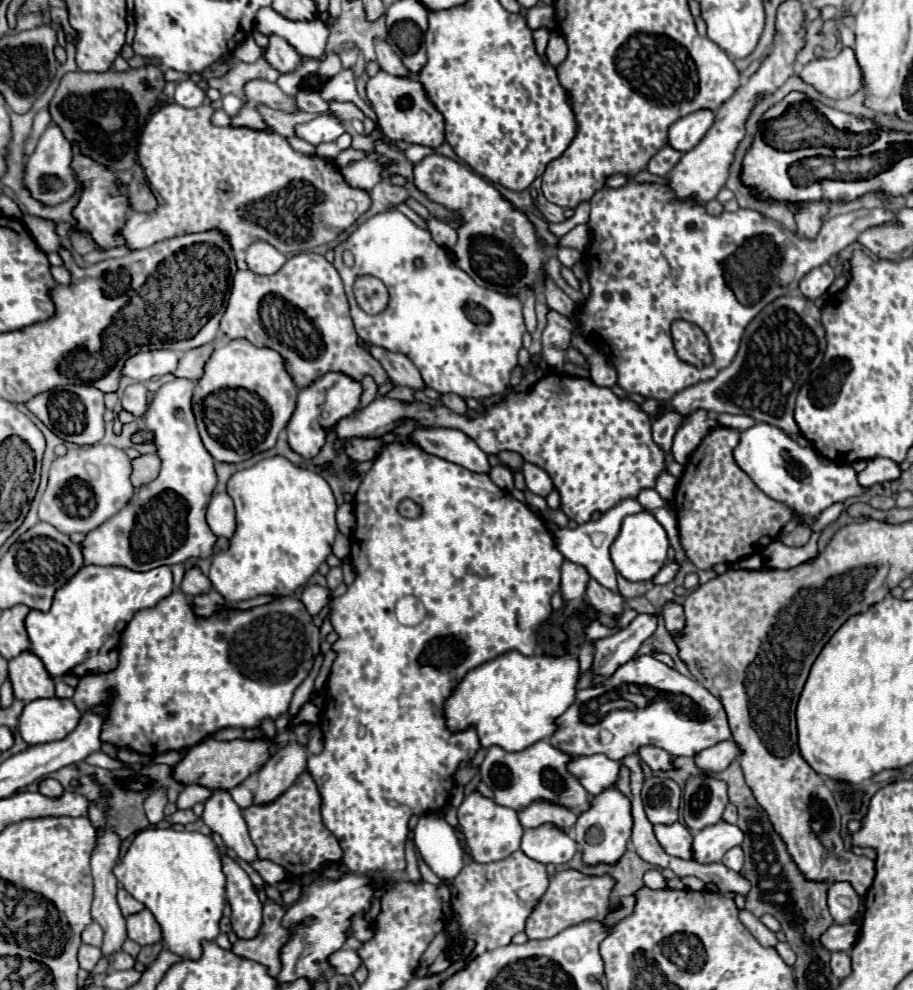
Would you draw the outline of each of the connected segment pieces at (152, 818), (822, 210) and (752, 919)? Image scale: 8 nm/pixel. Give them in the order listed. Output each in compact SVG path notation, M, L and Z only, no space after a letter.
M155 789L151 791L151 795L147 797L145 801L145 813L147 813L147 819L151 825L159 823L165 815L163 815L163 807L167 805L167 797L165 797L165 791L163 789Z
M803 203L801 211L795 215L797 227L799 227L799 237L813 241L821 229L821 217L827 215L829 203Z
M739 909L739 921L751 931L751 935L761 943L761 945L777 945L777 937L773 931L769 931L751 911Z

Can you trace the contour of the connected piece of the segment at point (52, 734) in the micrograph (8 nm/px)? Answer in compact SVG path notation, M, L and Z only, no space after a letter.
M35 699L19 717L19 733L27 745L65 739L79 723L81 713L69 699Z

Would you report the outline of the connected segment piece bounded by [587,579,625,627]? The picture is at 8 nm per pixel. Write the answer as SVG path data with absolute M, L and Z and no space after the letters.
M589 579L587 583L587 599L589 603L599 611L599 621L613 627L615 619L613 615L623 611L623 597L619 593L611 593L609 589L601 587L595 579Z

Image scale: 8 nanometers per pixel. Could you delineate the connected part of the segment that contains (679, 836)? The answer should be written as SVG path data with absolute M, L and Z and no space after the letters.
M673 823L669 827L655 827L655 835L669 855L693 859L693 833L685 825Z

